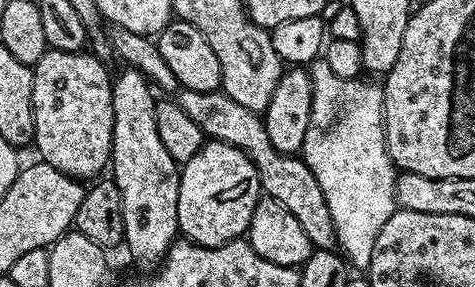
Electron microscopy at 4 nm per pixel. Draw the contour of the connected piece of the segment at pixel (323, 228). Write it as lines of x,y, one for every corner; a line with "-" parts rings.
182,89
180,91
179,105
191,120
205,134
206,139
214,142
226,142
235,148
242,150
255,164
259,172
261,189
270,198
279,201
303,227
303,232
311,240
314,249
329,250
336,245
336,230
334,221
331,220
331,212
327,209
327,200
323,196
322,188
311,172
303,158
281,154
271,144
267,137
265,119
260,114
251,112
251,108
243,108
243,104
235,104
231,96
224,92
212,90
211,92
195,92

